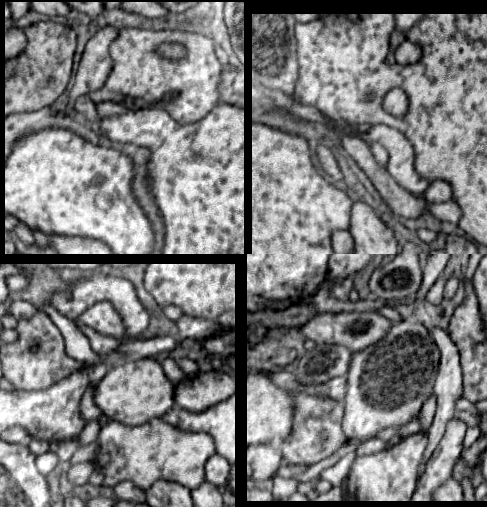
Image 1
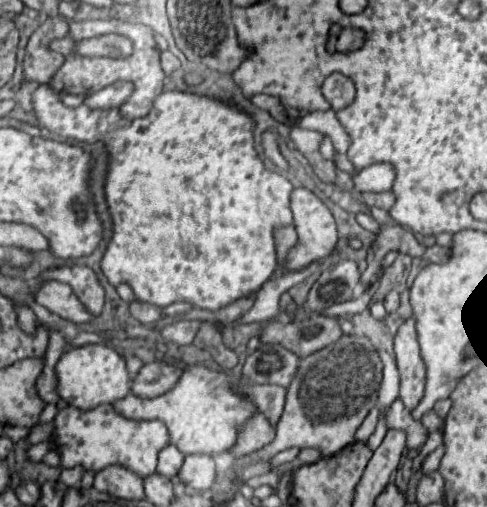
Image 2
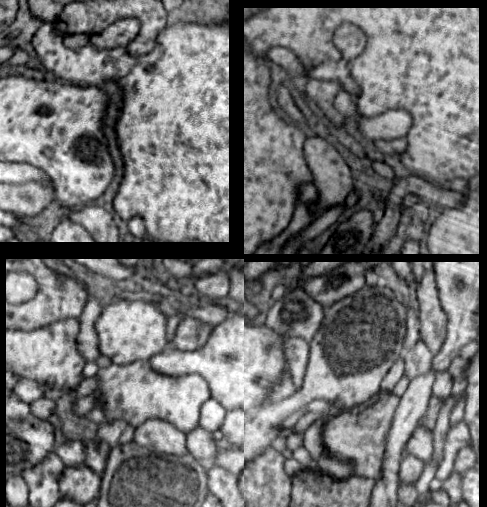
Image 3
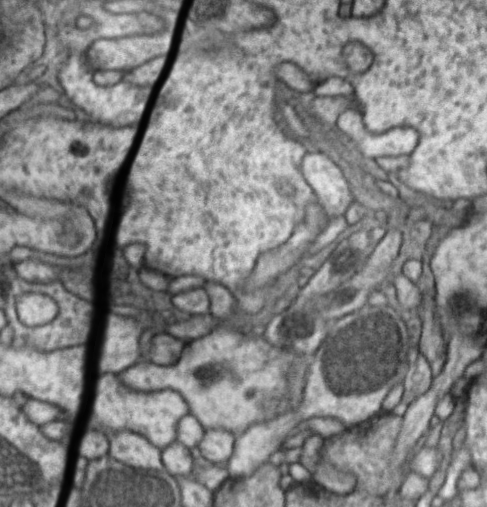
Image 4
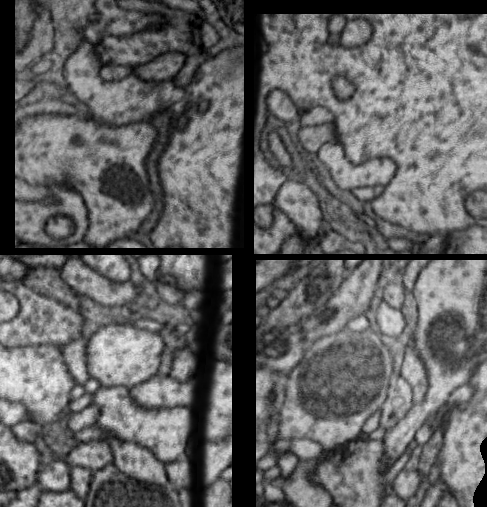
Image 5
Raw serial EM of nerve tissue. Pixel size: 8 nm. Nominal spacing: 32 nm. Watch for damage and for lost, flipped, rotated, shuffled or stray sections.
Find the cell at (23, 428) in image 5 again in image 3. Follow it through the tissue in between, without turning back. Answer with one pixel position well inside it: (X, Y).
(44, 408)

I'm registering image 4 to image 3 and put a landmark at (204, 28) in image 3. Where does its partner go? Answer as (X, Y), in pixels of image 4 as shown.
(212, 62)

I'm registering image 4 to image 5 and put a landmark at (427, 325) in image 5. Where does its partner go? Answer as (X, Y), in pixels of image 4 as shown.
(444, 300)

